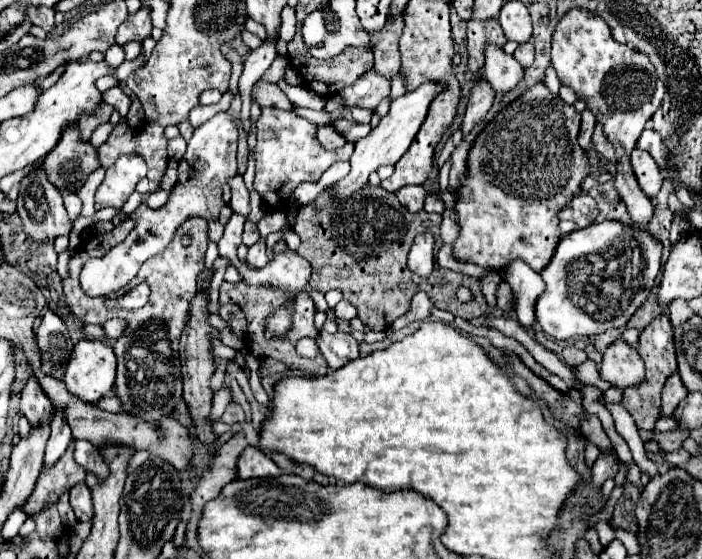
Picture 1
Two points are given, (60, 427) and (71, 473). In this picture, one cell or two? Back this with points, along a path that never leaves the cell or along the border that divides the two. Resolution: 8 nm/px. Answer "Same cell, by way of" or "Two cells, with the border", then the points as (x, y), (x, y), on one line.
Two cells, with the border (43, 468), (48, 468), (54, 465), (54, 463), (58, 461), (58, 459), (62, 457), (62, 455), (66, 452), (68, 445), (73, 440)

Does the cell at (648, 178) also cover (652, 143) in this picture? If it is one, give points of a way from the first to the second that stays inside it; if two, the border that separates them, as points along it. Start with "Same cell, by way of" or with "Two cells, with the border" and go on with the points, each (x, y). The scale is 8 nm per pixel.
Two cells, with the border (637, 148), (650, 153), (650, 155), (654, 158), (655, 164), (658, 164), (658, 167), (663, 171)

